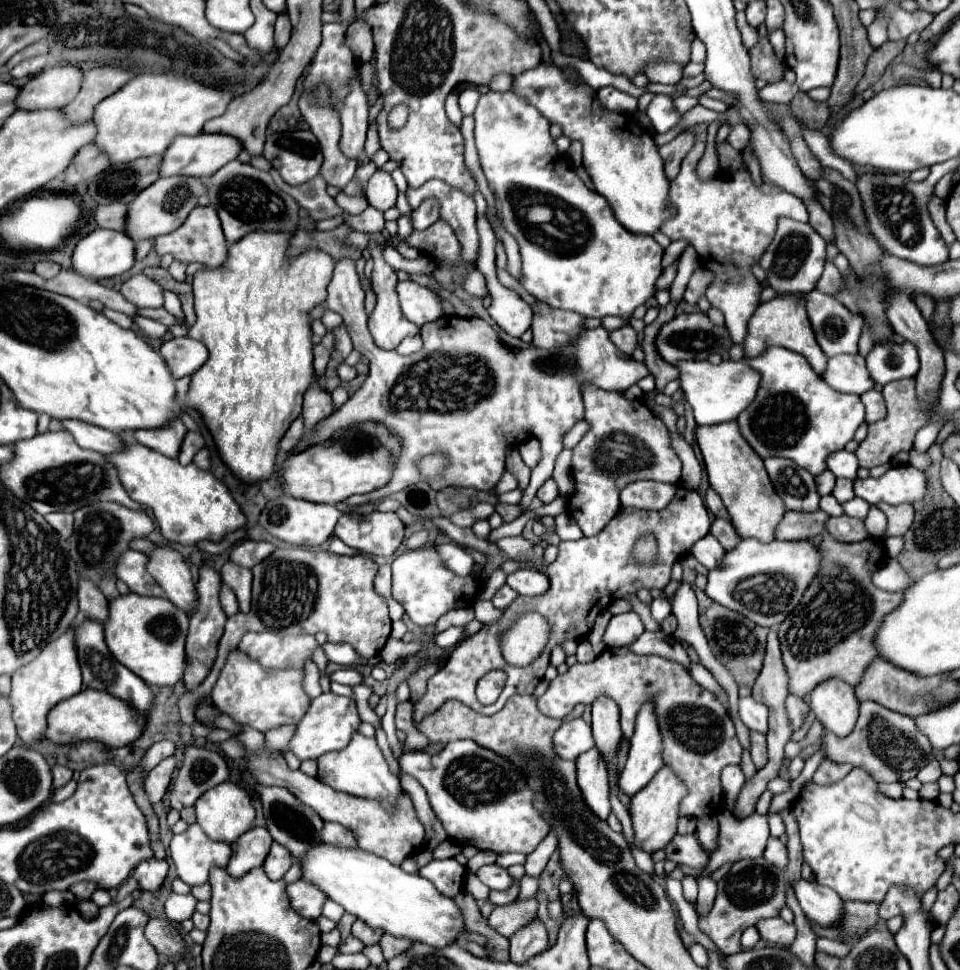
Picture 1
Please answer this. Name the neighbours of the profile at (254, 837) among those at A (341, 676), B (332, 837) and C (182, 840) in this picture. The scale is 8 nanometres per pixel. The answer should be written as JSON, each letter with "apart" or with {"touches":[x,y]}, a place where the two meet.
{"A":"apart","B":"apart","C":{"touches":[230,855]}}

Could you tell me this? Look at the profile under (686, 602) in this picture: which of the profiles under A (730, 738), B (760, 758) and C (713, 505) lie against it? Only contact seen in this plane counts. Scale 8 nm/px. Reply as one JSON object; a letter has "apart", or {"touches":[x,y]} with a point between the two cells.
{"A":{"touches":[735,730]},"B":{"touches":[749,740]},"C":"apart"}

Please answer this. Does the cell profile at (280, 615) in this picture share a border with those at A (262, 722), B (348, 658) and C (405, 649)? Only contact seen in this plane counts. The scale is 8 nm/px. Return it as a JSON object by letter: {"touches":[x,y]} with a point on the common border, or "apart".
{"A":{"touches":[220,671]},"B":{"touches":[349,645]},"C":{"touches":[383,646]}}

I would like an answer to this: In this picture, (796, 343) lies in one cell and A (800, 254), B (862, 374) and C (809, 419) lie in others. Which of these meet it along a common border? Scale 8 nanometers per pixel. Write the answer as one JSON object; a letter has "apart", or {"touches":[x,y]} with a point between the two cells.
{"A":{"touches":[791,293]},"B":{"touches":[825,367]},"C":{"touches":[788,350]}}

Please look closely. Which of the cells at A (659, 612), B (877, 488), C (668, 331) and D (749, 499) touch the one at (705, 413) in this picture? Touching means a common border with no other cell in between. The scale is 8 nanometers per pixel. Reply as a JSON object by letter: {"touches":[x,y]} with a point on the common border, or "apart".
{"A":"apart","B":"apart","C":{"touches":[690,359]},"D":{"touches":[716,423]}}

